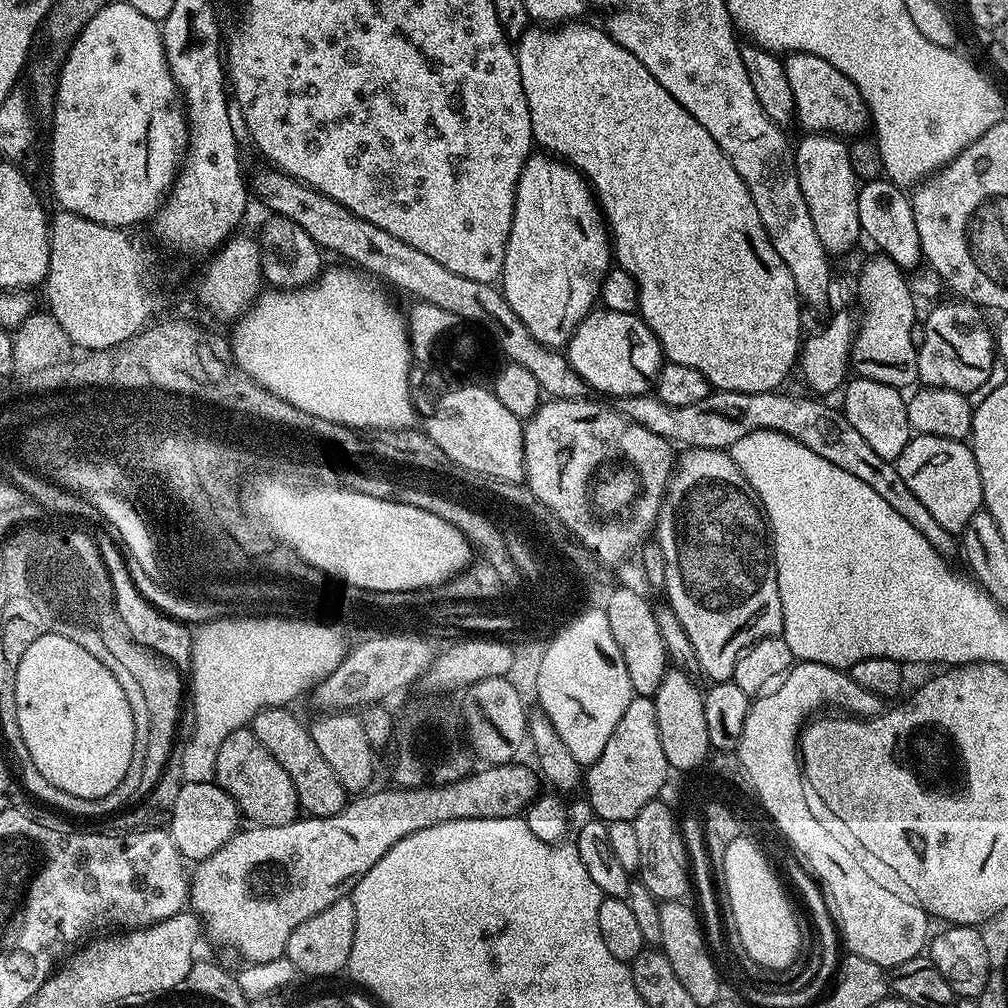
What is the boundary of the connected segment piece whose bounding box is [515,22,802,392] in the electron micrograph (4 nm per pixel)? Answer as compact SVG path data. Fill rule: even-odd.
M565 22L559 26L529 26L515 45L518 70L522 74L522 90L526 90L526 102L530 106L530 126L532 138L540 144L545 153L551 154L572 165L583 174L584 179L592 187L599 204L605 224L608 226L612 242L612 254L615 263L630 278L634 278L638 290L638 315L650 326L650 330L658 338L660 351L671 363L682 366L694 366L698 374L702 374L713 389L721 392L774 392L788 375L793 375L802 351L802 335L800 336L800 308L802 301L796 293L794 278L790 278L790 270L786 270L786 262L778 258L778 250L770 242L766 234L766 226L762 226L762 218L758 218L758 209L754 206L754 198L750 198L750 190L746 190L746 182L742 182L742 174L734 170L730 158L710 138L707 130L696 121L618 42L614 42L603 27L591 28L584 22Z

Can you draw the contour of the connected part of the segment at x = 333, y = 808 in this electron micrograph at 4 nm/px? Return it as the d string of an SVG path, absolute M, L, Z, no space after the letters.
M287 707L264 708L250 725L253 734L278 758L278 766L290 774L290 782L294 782L294 790L298 794L301 809L310 816L333 816L343 810L350 796L334 774L333 767L322 758L321 751L311 738L309 725L300 721Z

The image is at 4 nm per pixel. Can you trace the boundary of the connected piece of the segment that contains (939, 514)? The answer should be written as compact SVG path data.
M916 434L894 463L898 474L902 474L902 482L910 486L910 491L921 500L922 506L934 514L938 526L947 532L963 532L966 522L970 522L970 518L981 511L984 503L982 478L978 462L965 441Z

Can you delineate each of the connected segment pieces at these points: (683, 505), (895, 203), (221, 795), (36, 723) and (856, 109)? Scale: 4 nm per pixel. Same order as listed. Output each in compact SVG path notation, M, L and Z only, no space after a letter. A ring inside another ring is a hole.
M690 448L683 453L685 456L675 461L674 475L668 481L668 489L664 495L664 501L660 507L660 513L656 519L654 529L655 543L662 546L662 555L666 558L666 582L663 591L668 592L666 604L672 608L677 615L682 628L685 630L694 654L697 656L697 666L702 674L706 674L713 683L720 683L731 679L734 666L738 658L756 640L767 636L779 636L784 630L784 619L782 618L782 598L778 594L778 578L776 577L776 561L772 554L770 543L770 529L764 515L764 510L756 499L756 491L746 482L742 470L732 461L731 455L724 450L706 450L705 448Z
M887 178L865 180L858 188L858 222L861 233L877 244L883 255L902 270L916 270L924 260L922 242L918 238L918 226L914 222L914 210L909 193Z
M215 781L184 783L174 802L168 831L184 858L190 862L199 862L216 853L239 831L241 822L237 804Z
M49 632L26 646L17 670L18 730L22 730L22 742L34 766L38 766L38 774L58 786L58 790L66 790L66 794L80 792L80 796L91 798L108 792L124 776L128 752L132 752L132 720L128 720L128 704L124 704L120 688L116 688L117 682L118 678L94 654L82 650L69 638Z
M793 52L783 57L786 82L790 82L790 94L794 94L795 123L812 134L831 134L841 138L856 138L870 128L868 103L862 98L858 86L842 74L826 58L814 54Z

